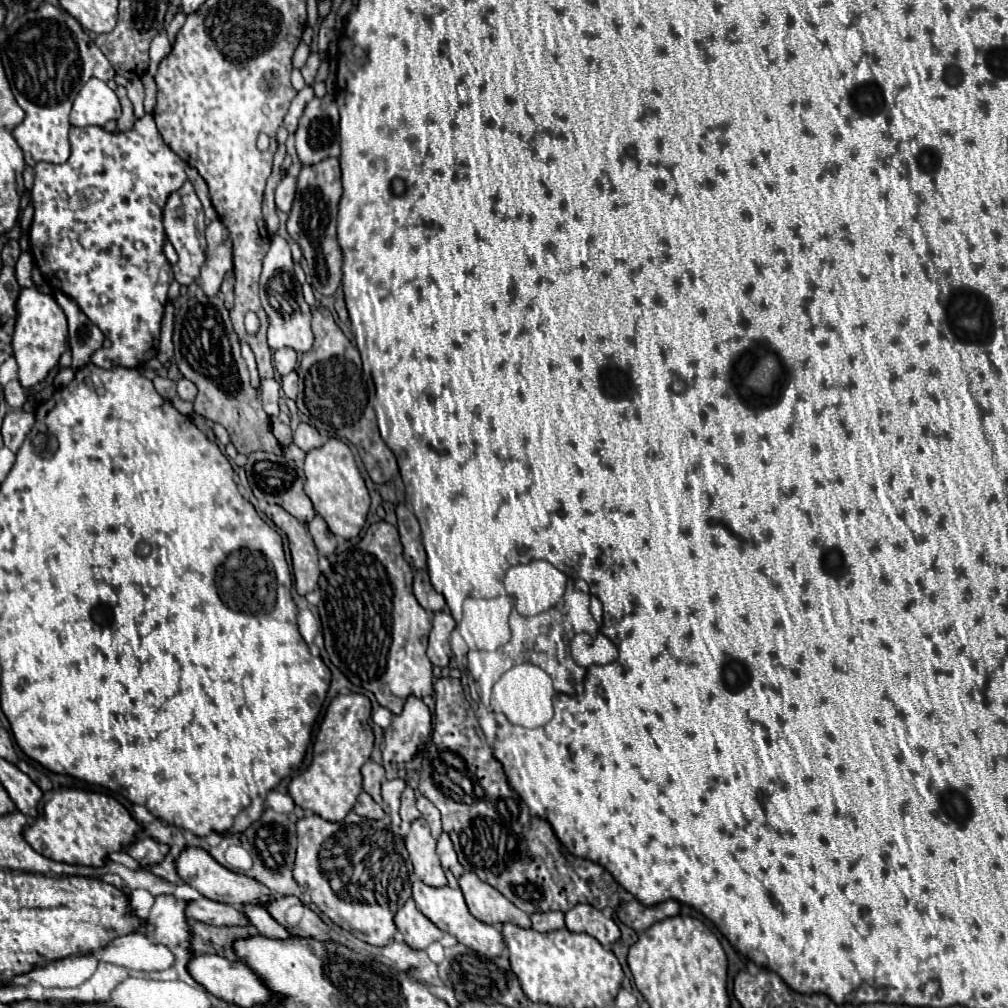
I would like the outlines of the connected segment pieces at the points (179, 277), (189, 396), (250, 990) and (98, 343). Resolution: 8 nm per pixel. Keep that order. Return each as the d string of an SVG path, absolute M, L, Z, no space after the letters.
M186 181L176 193L170 195L166 207L164 207L164 229L166 229L166 237L172 243L172 247L178 253L178 263L172 267L174 277L180 285L190 285L192 281L196 281L196 277L200 275L200 267L206 259L206 243L204 243L204 229L206 229L206 221L204 221L204 211L202 211L202 203L192 187L190 181Z
M188 379L178 381L178 397L184 401L194 401L196 399L196 385Z
M192 955L192 961L188 963L188 973L192 979L202 985L210 995L224 999L226 1003L236 1003L240 1007L252 1007L252 1005L264 1005L264 1003L276 1003L278 997L268 991L268 987L262 983L262 979L248 969L244 963L228 961L226 957L218 955Z
M62 291L54 293L58 305L66 313L68 331L70 331L70 349L72 349L72 369L80 369L90 361L90 355L102 347L102 331L80 311L80 307Z

